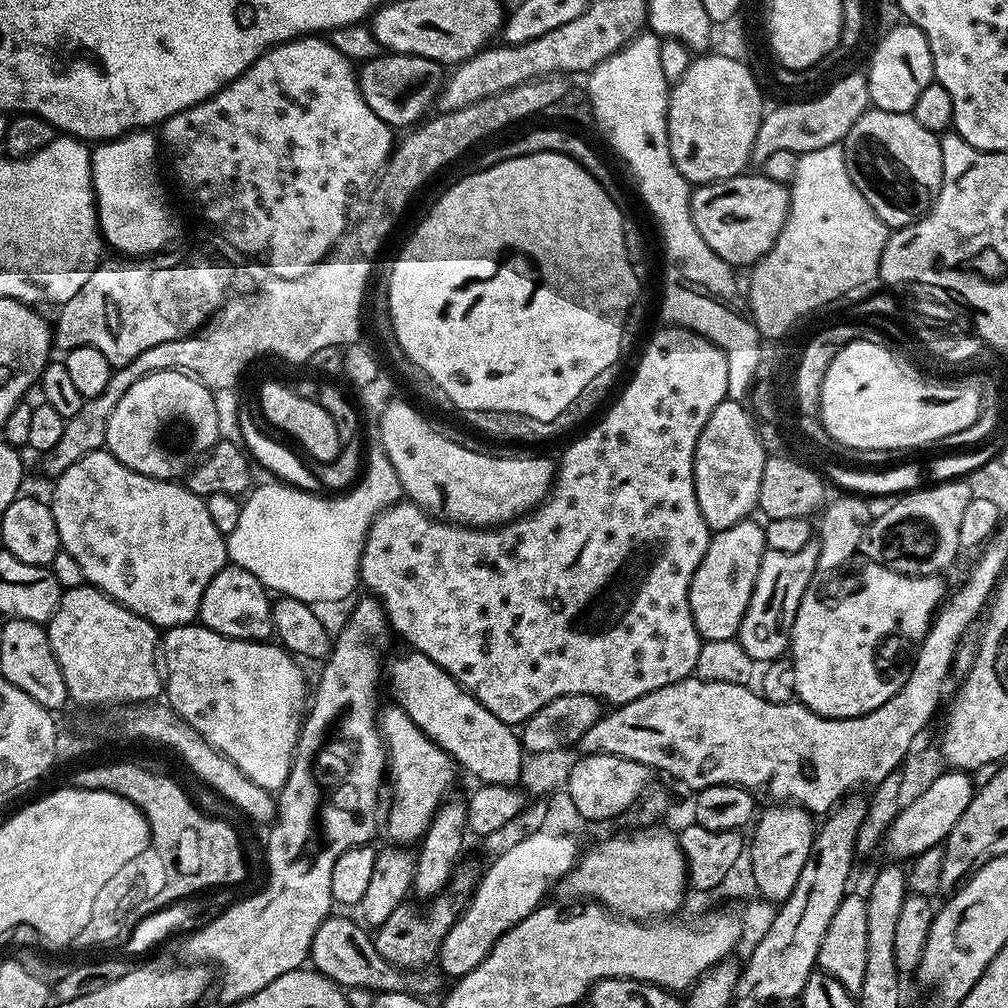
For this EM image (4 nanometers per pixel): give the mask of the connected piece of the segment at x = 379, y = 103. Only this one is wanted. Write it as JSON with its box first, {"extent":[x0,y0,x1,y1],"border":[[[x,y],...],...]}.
{"extent":[358,52,442,130],"border":[[[401,52],[381,54],[375,60],[366,60],[359,65],[358,79],[360,93],[362,98],[366,98],[370,110],[374,110],[382,122],[400,130],[423,121],[429,115],[440,91],[442,68],[430,58],[407,56]]]}

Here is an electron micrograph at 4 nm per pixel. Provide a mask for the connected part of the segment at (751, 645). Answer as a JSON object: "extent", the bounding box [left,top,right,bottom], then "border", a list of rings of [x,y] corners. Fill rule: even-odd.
{"extent":[738,542,820,662],"border":[[[813,542],[802,546],[802,550],[794,550],[794,554],[786,554],[782,550],[774,550],[773,548],[768,548],[762,554],[762,566],[758,566],[758,582],[754,582],[754,594],[750,594],[750,606],[746,606],[746,614],[742,614],[742,626],[738,633],[738,641],[740,642],[742,649],[745,650],[746,654],[750,656],[752,661],[761,662],[761,660],[772,660],[768,662],[776,662],[780,655],[787,653],[789,651],[790,645],[792,643],[792,627],[794,626],[794,618],[798,614],[798,606],[802,602],[802,598],[807,592],[813,587],[812,575],[817,575],[818,569],[816,563],[820,557],[820,545],[819,543]]]}

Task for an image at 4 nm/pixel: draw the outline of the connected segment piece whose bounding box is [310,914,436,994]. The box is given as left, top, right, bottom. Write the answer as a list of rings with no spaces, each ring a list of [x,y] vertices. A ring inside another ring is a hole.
[[[329,915],[328,919],[322,922],[322,926],[318,926],[318,934],[314,934],[310,964],[315,971],[322,973],[326,978],[330,978],[335,984],[340,985],[345,990],[351,988],[368,988],[372,993],[409,991],[413,994],[428,994],[424,992],[435,990],[436,980],[434,977],[424,976],[428,974],[421,974],[416,970],[401,970],[396,965],[391,964],[386,958],[382,958],[382,954],[378,954],[378,950],[376,949],[375,939],[373,939],[369,929],[363,923],[357,922],[355,924],[348,916],[336,915]]]

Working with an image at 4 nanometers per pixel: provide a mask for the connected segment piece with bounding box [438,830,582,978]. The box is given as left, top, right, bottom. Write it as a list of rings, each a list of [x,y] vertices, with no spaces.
[[[541,830],[530,834],[530,838],[522,838],[518,846],[510,846],[506,854],[495,857],[492,865],[477,879],[472,894],[464,905],[464,911],[450,926],[446,938],[442,938],[442,946],[438,957],[438,965],[451,978],[459,978],[470,974],[486,954],[522,918],[529,916],[536,908],[545,903],[548,891],[559,885],[575,866],[582,851],[572,836],[563,836],[560,832]]]

